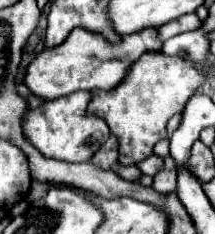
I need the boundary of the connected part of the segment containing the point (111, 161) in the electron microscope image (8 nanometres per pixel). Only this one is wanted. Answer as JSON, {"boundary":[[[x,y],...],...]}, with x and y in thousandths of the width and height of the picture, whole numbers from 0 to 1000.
{"boundary":[[[507,590],[423,675],[423,701],[470,726],[516,726],[544,692],[544,598]]]}

